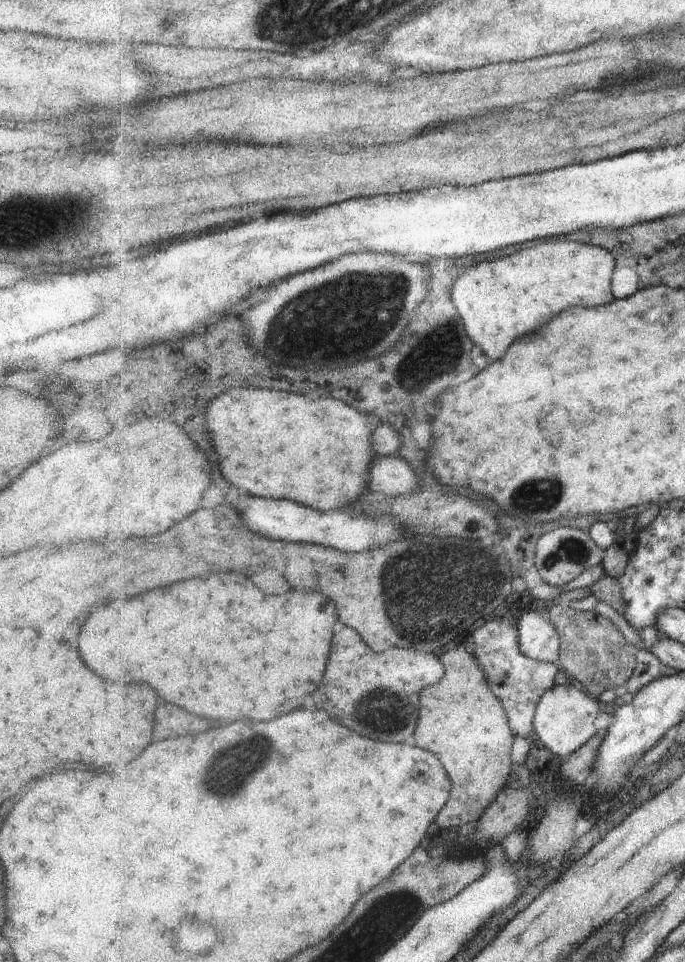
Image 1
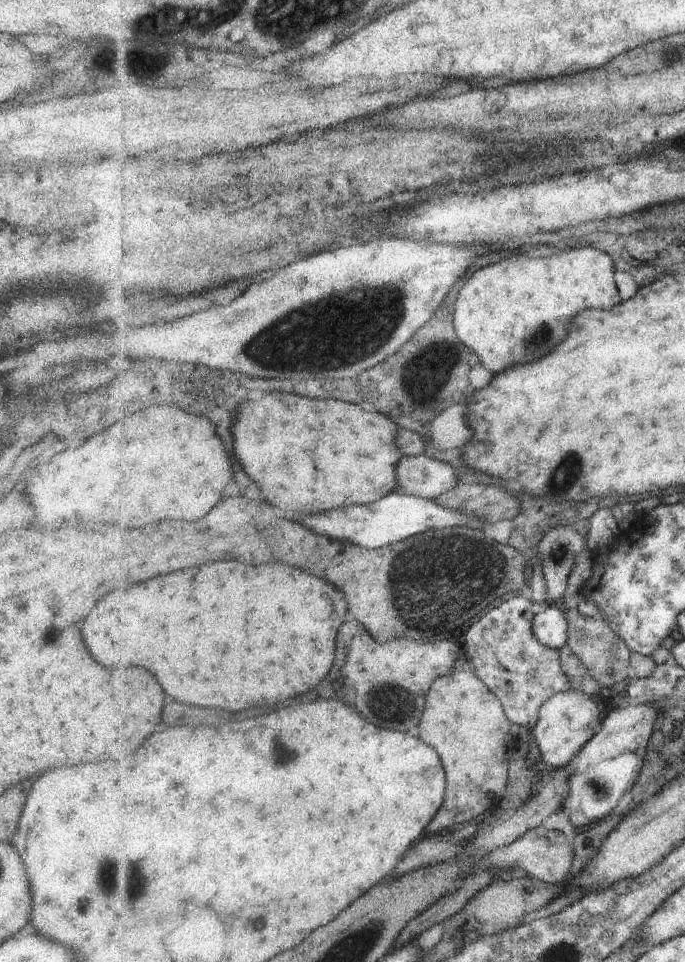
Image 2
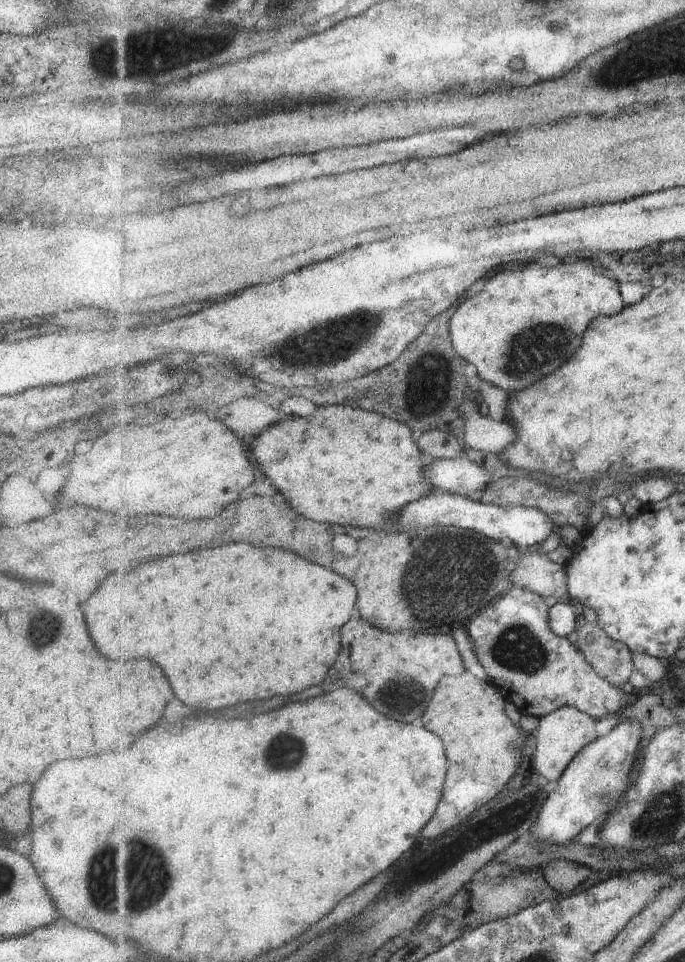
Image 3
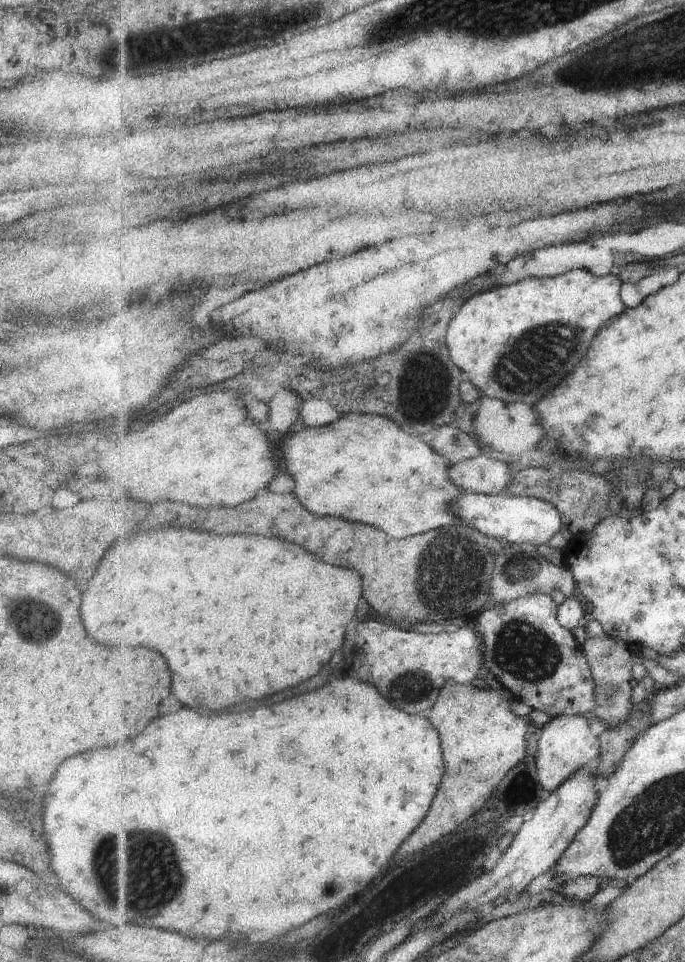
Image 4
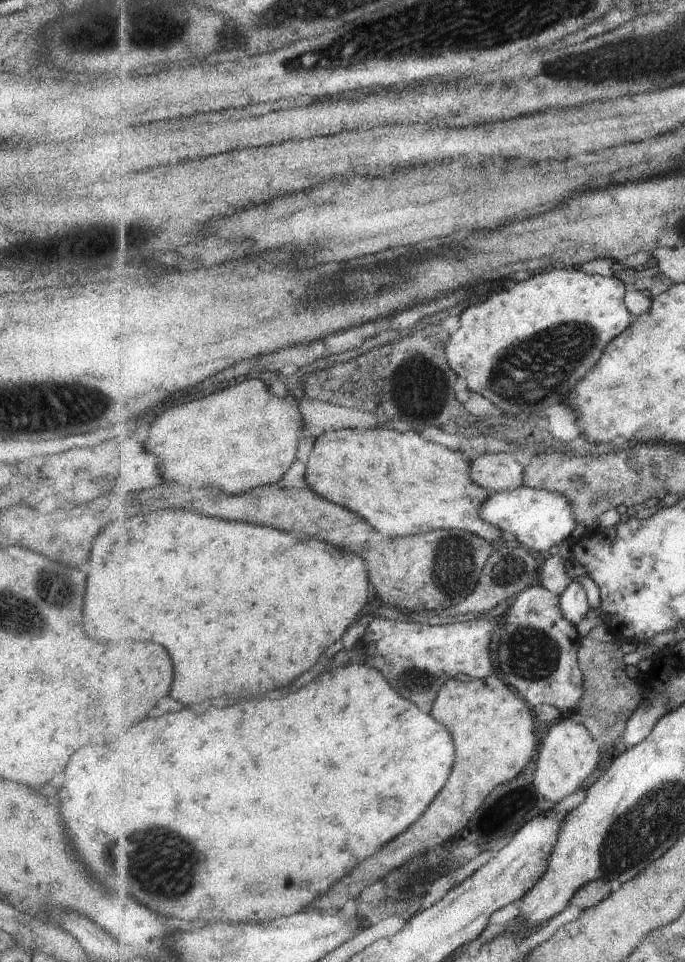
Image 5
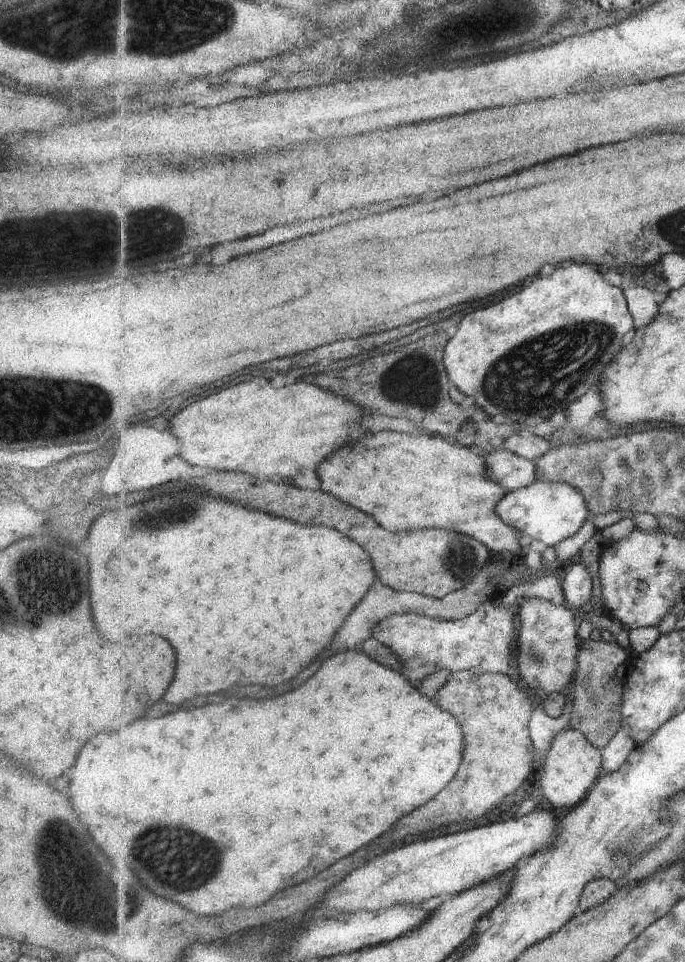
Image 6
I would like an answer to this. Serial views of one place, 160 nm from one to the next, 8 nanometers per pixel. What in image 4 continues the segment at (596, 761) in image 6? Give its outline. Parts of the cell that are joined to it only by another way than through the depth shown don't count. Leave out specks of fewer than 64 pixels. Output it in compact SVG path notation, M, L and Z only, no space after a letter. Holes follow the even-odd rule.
M562 715L555 717L542 728L536 751L536 767L540 784L550 794L573 778L575 772L583 770L602 753L598 736L592 732L592 726L586 716Z

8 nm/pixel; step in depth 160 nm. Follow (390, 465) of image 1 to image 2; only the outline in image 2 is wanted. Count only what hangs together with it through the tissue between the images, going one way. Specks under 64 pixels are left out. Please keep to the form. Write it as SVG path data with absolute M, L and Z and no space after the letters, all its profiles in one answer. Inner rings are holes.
M426 455L402 456L398 462L398 486L395 491L416 497L435 499L457 484L455 468Z

